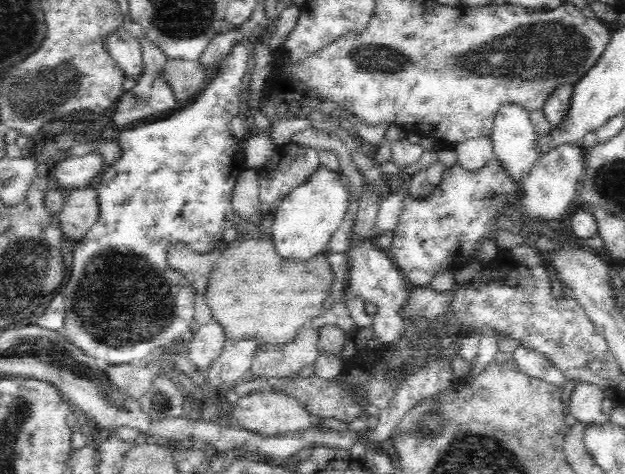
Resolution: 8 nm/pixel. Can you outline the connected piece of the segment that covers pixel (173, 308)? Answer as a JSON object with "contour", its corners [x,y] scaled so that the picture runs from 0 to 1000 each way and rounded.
{"contour":[[[374,93],[362,122],[355,129],[352,148],[341,156],[320,196],[307,213],[304,226],[298,226],[291,238],[272,247],[272,251],[250,251],[226,262],[224,268],[192,272],[184,278],[181,293],[186,300],[190,325],[184,338],[173,342],[162,352],[160,382],[157,395],[150,397],[154,422],[157,422],[158,456],[155,468],[141,485],[141,492],[117,519],[115,584],[109,589],[106,605],[98,616],[102,622],[102,646],[106,650],[104,709],[122,732],[126,732],[144,753],[170,759],[178,770],[226,768],[237,745],[253,741],[253,732],[272,724],[272,719],[294,719],[304,707],[304,681],[309,675],[310,616],[301,595],[275,574],[266,555],[266,515],[272,508],[294,508],[304,513],[310,527],[320,534],[339,530],[349,508],[355,504],[355,489],[371,479],[376,445],[371,435],[373,409],[378,384],[397,352],[392,344],[389,314],[382,310],[382,293],[365,272],[371,247],[378,247],[384,234],[384,186],[387,162],[397,146],[397,129],[402,122],[400,103],[384,93]]]}

